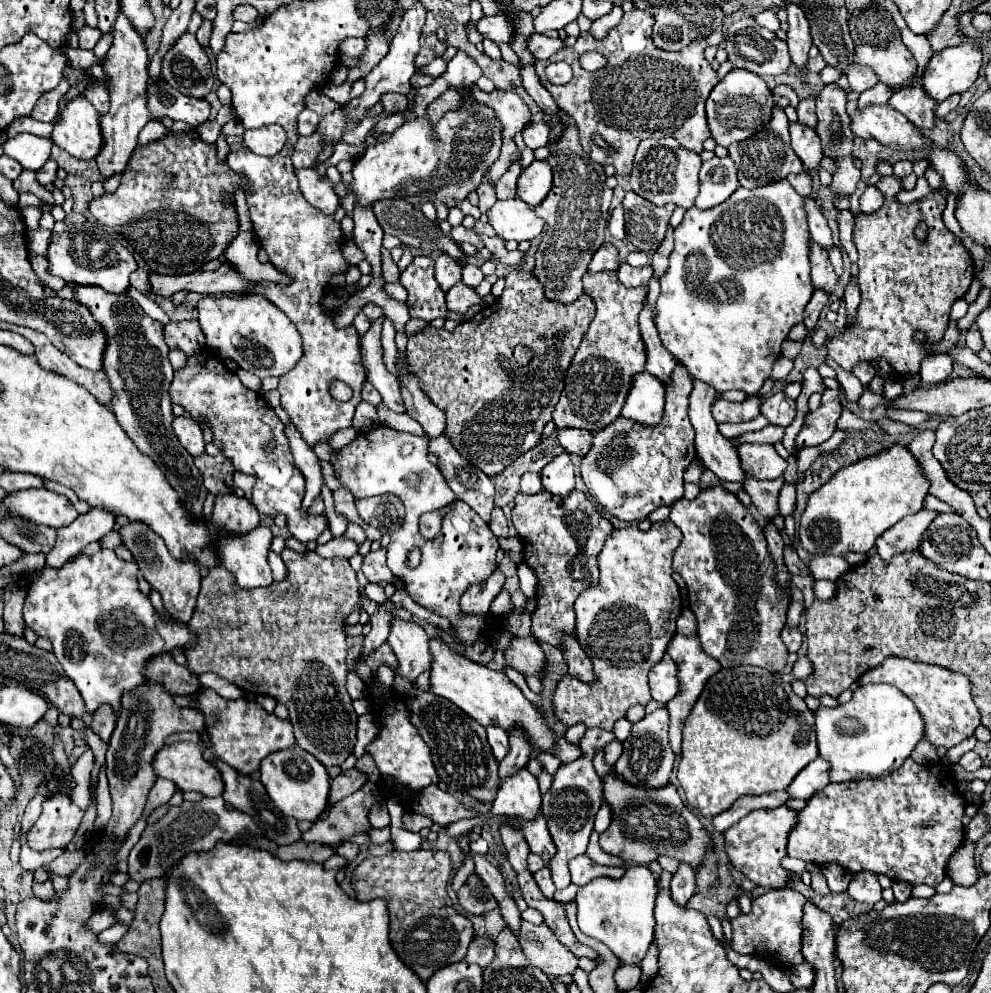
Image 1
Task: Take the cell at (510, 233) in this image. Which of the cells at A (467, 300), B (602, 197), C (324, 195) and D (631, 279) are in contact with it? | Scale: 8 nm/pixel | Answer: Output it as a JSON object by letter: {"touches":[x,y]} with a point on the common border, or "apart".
{"A":"apart","B":{"touches":[540,217]},"C":"apart","D":"apart"}

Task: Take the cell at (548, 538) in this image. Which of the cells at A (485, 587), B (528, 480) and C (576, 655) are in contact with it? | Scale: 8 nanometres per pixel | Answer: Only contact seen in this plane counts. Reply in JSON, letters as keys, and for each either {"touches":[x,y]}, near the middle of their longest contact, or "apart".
{"A":"apart","B":{"touches":[531,494]},"C":{"touches":[563,637]}}

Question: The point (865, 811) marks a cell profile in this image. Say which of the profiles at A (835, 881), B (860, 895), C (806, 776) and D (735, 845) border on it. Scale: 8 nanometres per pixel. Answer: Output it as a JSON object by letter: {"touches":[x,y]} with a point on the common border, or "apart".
{"A":{"touches":[838,865]},"B":{"touches":[865,870]},"C":{"touches":[819,791]},"D":{"touches":[789,833]}}

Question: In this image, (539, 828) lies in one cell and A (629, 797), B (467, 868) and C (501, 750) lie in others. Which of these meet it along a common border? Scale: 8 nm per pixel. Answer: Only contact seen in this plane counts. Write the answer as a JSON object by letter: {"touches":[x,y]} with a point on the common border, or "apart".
{"A":"apart","B":"apart","C":"apart"}

